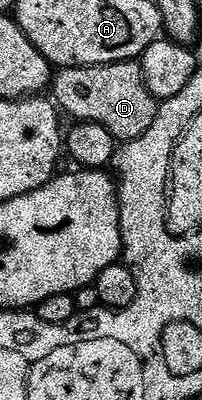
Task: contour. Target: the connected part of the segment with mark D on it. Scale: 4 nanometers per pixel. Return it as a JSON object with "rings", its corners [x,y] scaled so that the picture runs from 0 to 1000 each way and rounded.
{"rings":[[[678,155],[307,170],[257,193],[252,240],[327,293],[366,290],[356,298],[406,310],[510,315],[589,355],[688,348],[728,335],[728,325],[748,325],[748,305],[767,305],[787,258],[748,225],[728,225]]]}

